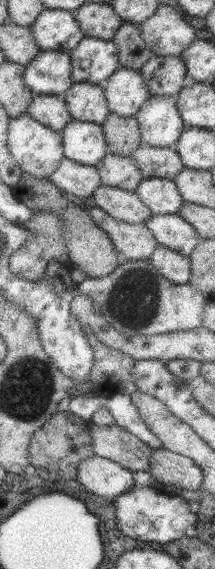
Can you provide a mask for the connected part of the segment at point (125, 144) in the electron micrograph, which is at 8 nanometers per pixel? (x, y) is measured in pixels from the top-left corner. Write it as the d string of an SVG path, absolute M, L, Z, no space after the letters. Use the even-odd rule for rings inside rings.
M109 112L100 126L105 137L107 153L129 157L141 144L140 130L134 116L123 117Z

